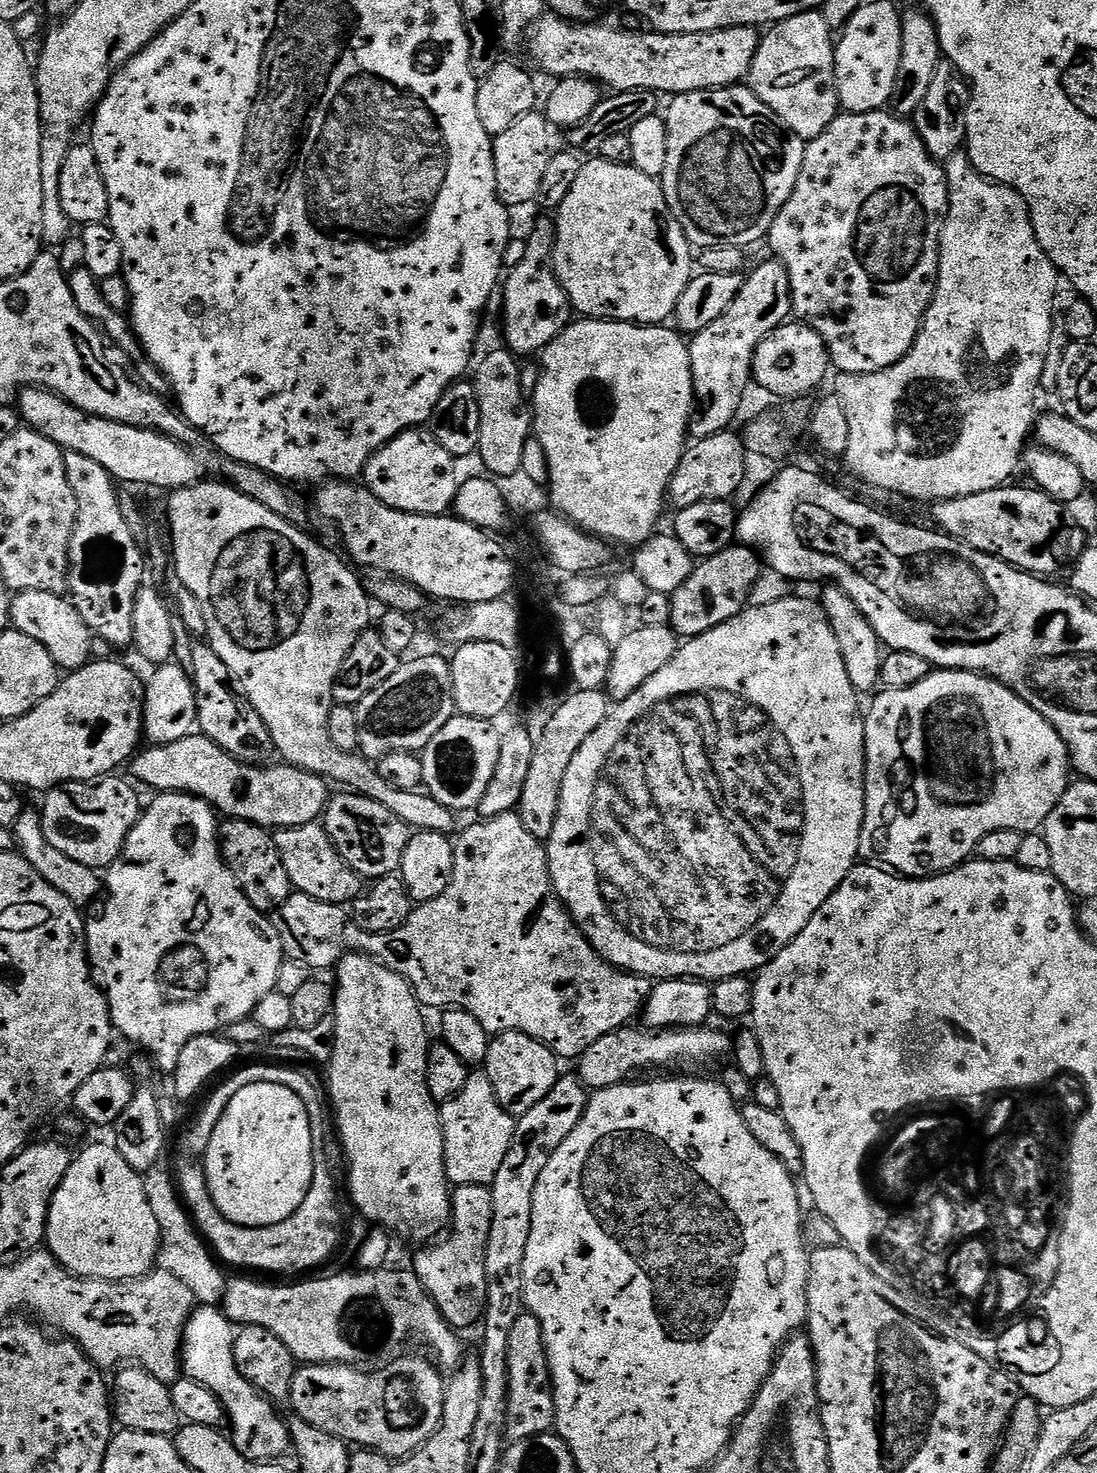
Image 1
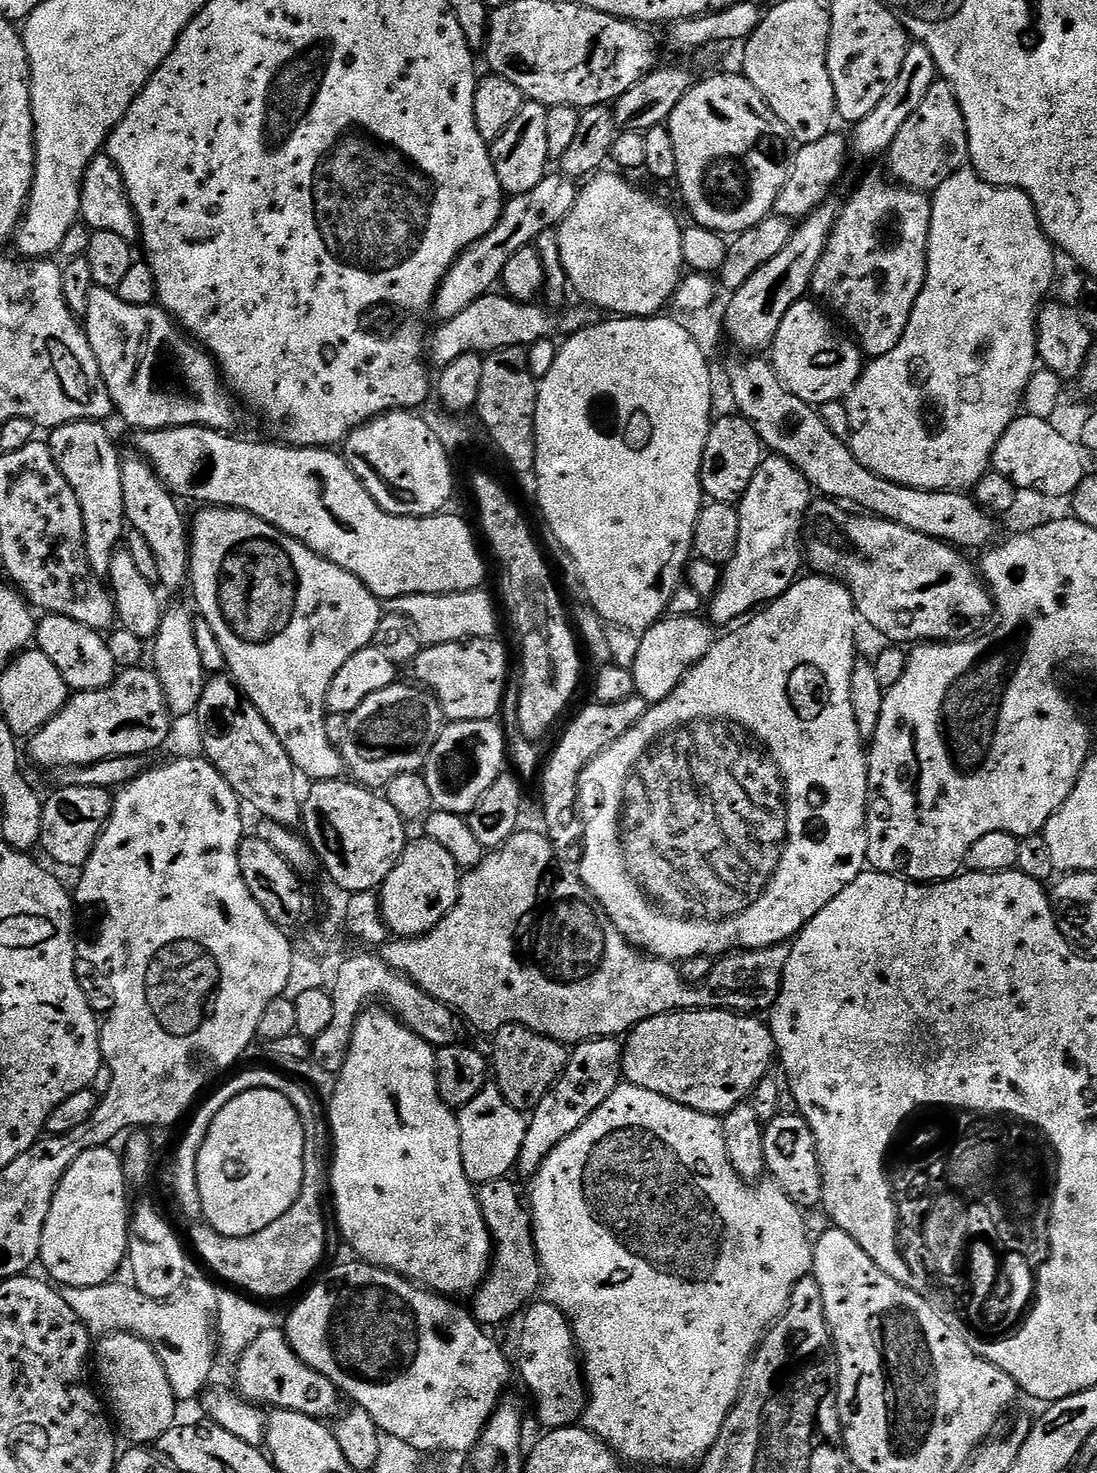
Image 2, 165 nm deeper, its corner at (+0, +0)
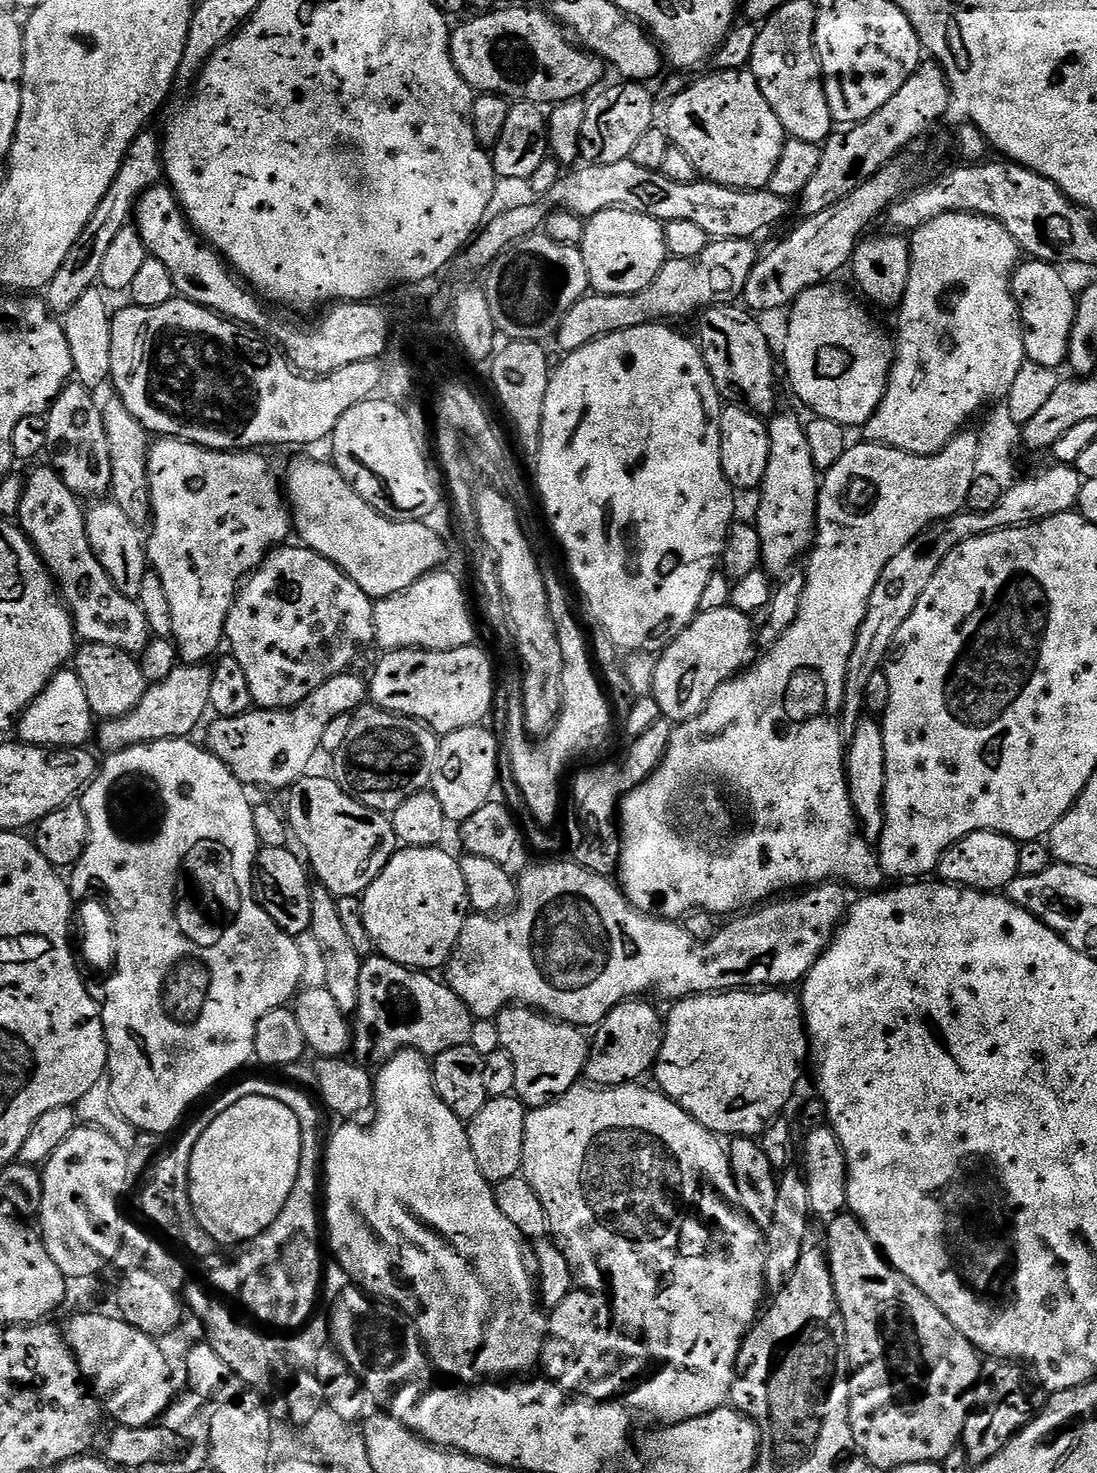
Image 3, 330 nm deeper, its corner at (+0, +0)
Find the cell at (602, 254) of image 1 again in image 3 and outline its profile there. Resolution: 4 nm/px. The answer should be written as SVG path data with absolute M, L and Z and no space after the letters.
M607 208L587 217L578 247L586 262L589 285L602 295L634 295L646 290L670 258L664 237L664 224L646 214L632 212L628 208Z

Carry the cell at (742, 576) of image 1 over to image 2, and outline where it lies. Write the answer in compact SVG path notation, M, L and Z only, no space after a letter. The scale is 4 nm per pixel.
M768 454L760 461L738 505L740 533L736 556L723 565L720 586L710 598L713 625L739 621L755 613L761 606L767 606L786 594L786 590L796 583L801 575L800 567L806 564L804 515L813 507L812 496L813 487L787 458Z

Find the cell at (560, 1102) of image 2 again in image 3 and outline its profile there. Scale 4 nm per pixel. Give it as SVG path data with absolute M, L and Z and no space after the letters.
M633 998L623 1000L605 1020L601 1020L595 1029L596 1037L593 1035L588 1049L588 1061L584 1067L583 1079L592 1086L607 1086L609 1088L619 1088L622 1084L631 1084L639 1081L639 1076L644 1076L653 1071L656 1066L656 1059L662 1050L664 1042L664 1030L666 1027L665 1017L652 1004L647 1004L647 999Z

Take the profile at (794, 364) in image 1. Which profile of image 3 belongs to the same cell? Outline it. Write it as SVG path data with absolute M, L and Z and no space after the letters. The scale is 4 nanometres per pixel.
M825 282L808 288L787 313L788 341L784 344L784 360L788 363L788 380L796 387L797 398L812 414L837 420L845 429L853 430L867 424L876 412L876 405L882 402L884 385L892 373L894 340L868 317L866 309L860 308L859 299L852 300L850 293L833 284Z

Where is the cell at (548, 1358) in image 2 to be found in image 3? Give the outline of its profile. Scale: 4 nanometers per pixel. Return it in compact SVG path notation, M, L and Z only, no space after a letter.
M573 1290L566 1294L566 1298L562 1298L562 1302L558 1302L556 1308L551 1309L548 1316L548 1341L544 1344L542 1357L543 1375L565 1388L569 1394L597 1402L611 1401L649 1371L648 1360L649 1345L617 1323L607 1295Z

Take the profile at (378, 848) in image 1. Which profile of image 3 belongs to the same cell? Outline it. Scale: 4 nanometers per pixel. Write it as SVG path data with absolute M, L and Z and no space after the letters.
M305 774L292 785L288 796L288 826L291 835L304 847L307 867L311 875L323 884L327 892L339 898L341 896L363 897L365 890L382 874L386 862L398 851L398 841L392 829L391 819L385 813L374 810L358 802L342 786L337 784L331 775L312 776Z

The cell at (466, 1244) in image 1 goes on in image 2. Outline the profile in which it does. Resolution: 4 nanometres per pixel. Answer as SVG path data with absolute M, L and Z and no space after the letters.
M505 1178L479 1185L480 1209L489 1234L492 1235L494 1255L490 1275L471 1297L470 1311L482 1326L500 1324L512 1315L523 1313L533 1303L532 1296L541 1291L544 1270L536 1252L536 1240L532 1237L532 1214L527 1203L520 1201L520 1192Z

